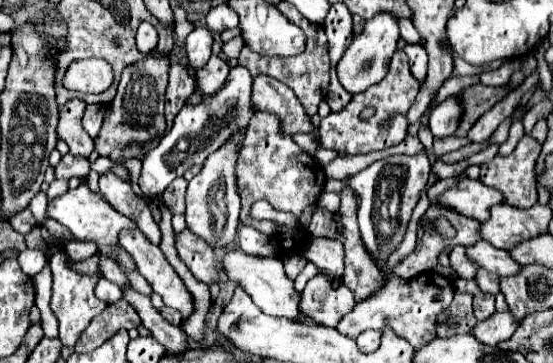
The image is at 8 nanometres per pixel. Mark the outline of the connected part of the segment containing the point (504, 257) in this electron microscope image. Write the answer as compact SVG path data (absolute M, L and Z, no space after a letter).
M477 241L477 243L469 245L469 247L465 249L465 255L467 255L469 261L477 263L479 267L483 267L483 269L499 275L499 277L515 275L515 273L519 273L519 269L521 269L521 265L515 263L515 261L509 257L507 251L497 249L497 247L493 247L493 245L485 243L485 241Z

